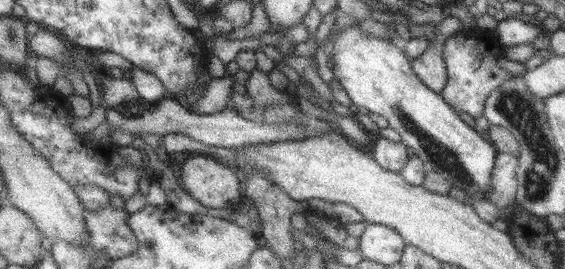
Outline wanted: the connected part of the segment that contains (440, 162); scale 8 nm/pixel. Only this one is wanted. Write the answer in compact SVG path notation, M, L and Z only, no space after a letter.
M352 26L352 28L346 28L346 30L341 30L339 33L335 34L335 37L328 42L330 45L329 57L334 60L333 73L340 82L340 84L346 90L346 94L348 94L348 98L350 98L350 102L354 104L355 110L360 110L364 112L373 112L374 114L380 114L380 116L384 116L387 118L389 122L389 127L393 128L400 134L400 138L403 143L408 147L414 150L414 155L418 156L422 163L424 163L424 167L426 171L438 171L448 182L450 182L452 187L458 187L463 191L466 191L469 194L470 202L468 204L473 204L476 201L485 200L485 196L493 189L490 184L491 172L494 166L496 166L496 158L498 156L497 148L486 138L484 133L480 131L475 131L464 123L462 119L460 119L460 115L458 115L458 111L454 110L448 102L444 100L444 97L441 93L434 92L430 90L421 80L418 78L418 75L413 71L411 60L408 60L407 53L402 51L398 46L394 46L390 41L376 38L371 34L366 34L362 30L360 30L359 26Z

